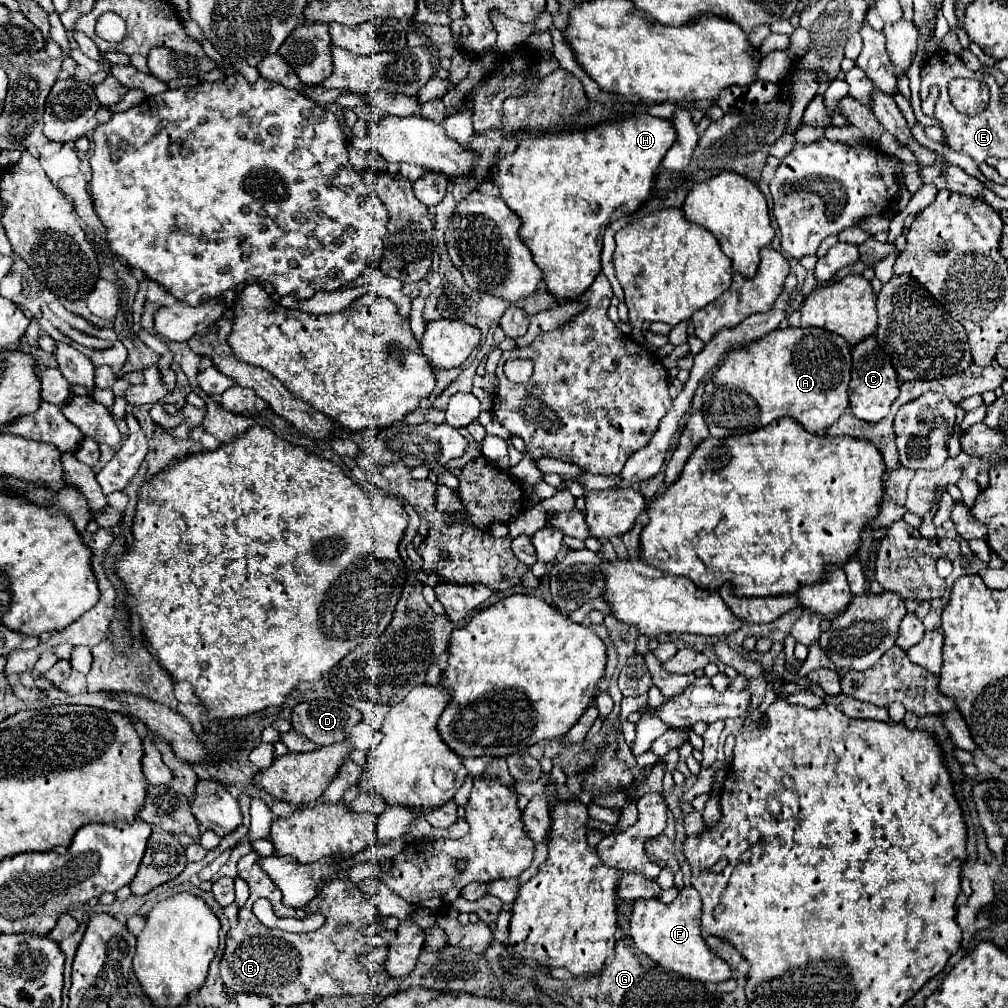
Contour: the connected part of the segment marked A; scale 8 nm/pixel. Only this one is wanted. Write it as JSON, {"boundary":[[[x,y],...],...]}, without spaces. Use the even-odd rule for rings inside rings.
{"boundary":[[[784,328],[784,330],[774,330],[774,332],[770,332],[770,336],[764,336],[762,340],[756,340],[754,344],[746,344],[742,348],[730,350],[726,354],[726,358],[722,360],[722,364],[718,366],[718,370],[712,374],[712,380],[710,380],[710,384],[706,384],[706,392],[702,396],[702,412],[704,412],[704,420],[706,420],[708,428],[710,428],[710,436],[714,436],[714,438],[728,438],[732,434],[748,434],[748,432],[754,432],[758,428],[768,426],[770,422],[774,422],[778,418],[784,418],[784,416],[796,420],[806,432],[822,436],[826,432],[826,428],[830,428],[850,406],[848,404],[850,368],[852,368],[852,356],[850,356],[850,346],[846,344],[846,340],[826,332],[822,328]]]}

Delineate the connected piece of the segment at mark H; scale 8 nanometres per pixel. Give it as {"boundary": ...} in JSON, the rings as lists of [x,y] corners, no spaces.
{"boundary":[[[646,114],[610,120],[580,132],[562,132],[562,136],[524,138],[512,154],[506,154],[496,162],[492,184],[500,188],[500,196],[510,210],[520,216],[520,238],[532,252],[536,266],[542,270],[548,294],[560,300],[572,300],[588,290],[600,274],[600,252],[606,226],[620,216],[634,214],[650,200],[658,166],[674,140],[676,132],[668,120]]]}

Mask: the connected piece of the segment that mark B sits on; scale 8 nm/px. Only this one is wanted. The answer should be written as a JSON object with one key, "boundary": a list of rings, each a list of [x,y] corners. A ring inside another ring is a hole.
{"boundary":[[[250,852],[238,862],[238,876],[250,886],[250,898],[238,912],[238,924],[232,926],[226,936],[226,948],[220,962],[220,978],[226,996],[232,998],[234,994],[254,992],[258,996],[268,996],[272,1006],[294,1006],[316,1002],[322,996],[364,994],[370,986],[370,968],[360,964],[358,954],[368,954],[374,966],[382,964],[386,956],[386,946],[380,936],[368,938],[362,934],[362,928],[378,916],[374,904],[370,904],[360,888],[348,878],[334,878],[304,908],[288,908],[282,904],[282,892],[278,892],[272,880],[258,868],[258,858],[256,852]],[[258,898],[268,898],[278,910],[278,916],[308,916],[312,912],[322,912],[326,922],[312,934],[269,929],[252,912],[252,904]]]}

